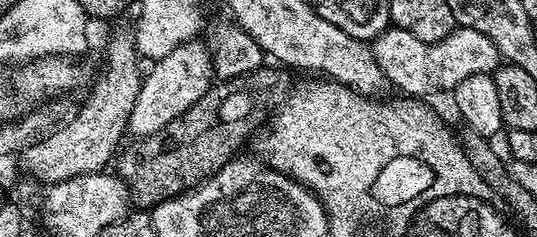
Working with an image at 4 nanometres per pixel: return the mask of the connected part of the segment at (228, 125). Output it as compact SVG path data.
M269 67L262 68L259 73L259 78L261 77L259 83L261 86L263 86L255 95L255 101L256 104L250 109L248 117L239 117L235 121L229 121L226 122L221 117L221 107L223 103L227 99L227 87L228 84L223 81L216 82L214 85L211 85L207 92L203 96L199 98L199 100L196 101L195 104L190 107L187 112L183 112L175 118L175 120L172 120L171 123L167 125L167 127L163 130L161 133L156 133L154 136L144 137L140 138L139 140L136 140L135 142L132 142L133 145L124 153L124 151L120 154L120 161L119 161L119 170L117 170L118 176L121 178L121 180L126 185L126 190L128 191L130 195L130 200L132 201L132 204L139 209L152 209L156 205L160 204L163 201L168 200L170 197L177 197L179 195L182 195L186 191L192 190L193 188L196 188L197 186L200 186L203 182L206 182L207 180L210 180L212 177L214 177L222 167L225 166L226 163L228 163L230 160L236 158L244 149L242 149L243 145L246 143L246 145L250 142L250 139L252 138L253 134L256 134L257 132L260 132L262 128L265 127L265 125L268 124L270 118L274 116L274 114L277 112L277 109L279 106L282 105L285 101L288 101L291 97L292 91L293 91L293 82L291 83L291 77L292 74L285 69L279 68L279 67L273 67L277 69L269 69Z

